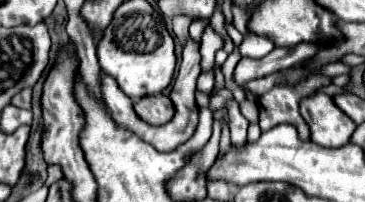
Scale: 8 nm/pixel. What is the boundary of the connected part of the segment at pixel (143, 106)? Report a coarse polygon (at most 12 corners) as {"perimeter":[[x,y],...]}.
{"perimeter":[[146,96],[134,112],[150,126],[162,126],[174,116],[168,96]]}

